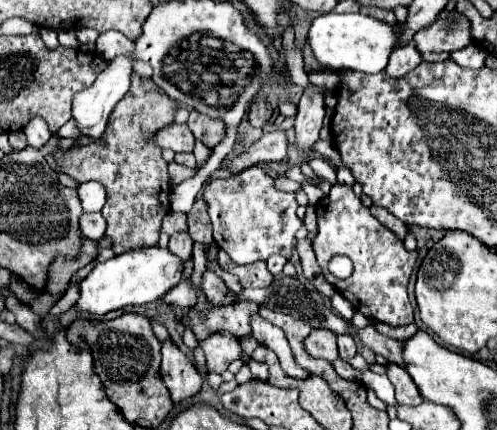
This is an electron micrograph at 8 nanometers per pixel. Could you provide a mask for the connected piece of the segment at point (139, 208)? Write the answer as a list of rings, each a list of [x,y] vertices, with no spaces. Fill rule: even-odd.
[[[132,75],[130,91],[120,99],[108,119],[108,147],[92,143],[54,155],[60,171],[74,181],[100,181],[104,185],[106,205],[102,207],[102,217],[108,223],[104,239],[112,241],[112,251],[116,255],[128,251],[128,247],[158,245],[162,219],[170,211],[170,177],[168,163],[162,159],[160,147],[148,143],[146,139],[172,123],[174,109],[176,103],[152,79]]]

